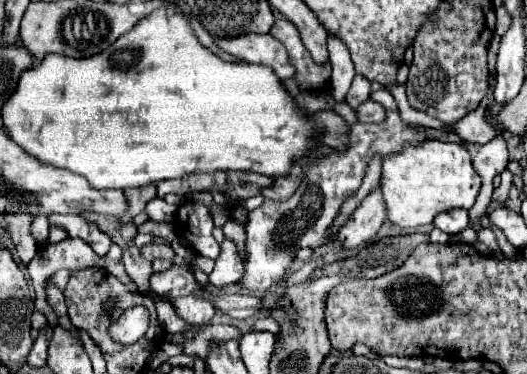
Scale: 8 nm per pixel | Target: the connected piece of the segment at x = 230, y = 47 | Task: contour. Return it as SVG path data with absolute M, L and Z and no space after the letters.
M239 35L237 39L213 37L213 41L219 49L237 57L239 61L271 67L281 81L295 75L295 69L287 59L285 47L271 35Z

